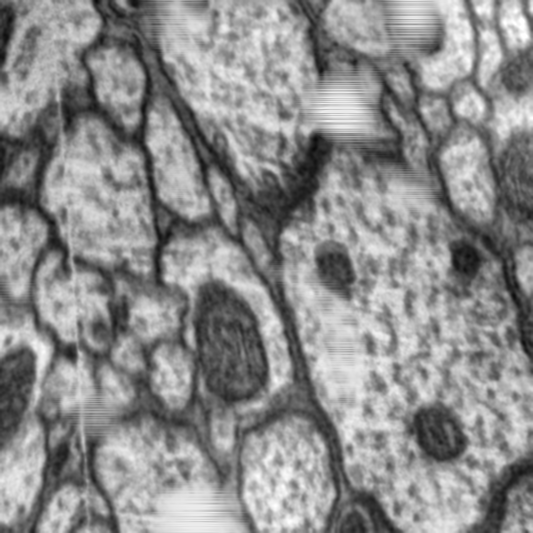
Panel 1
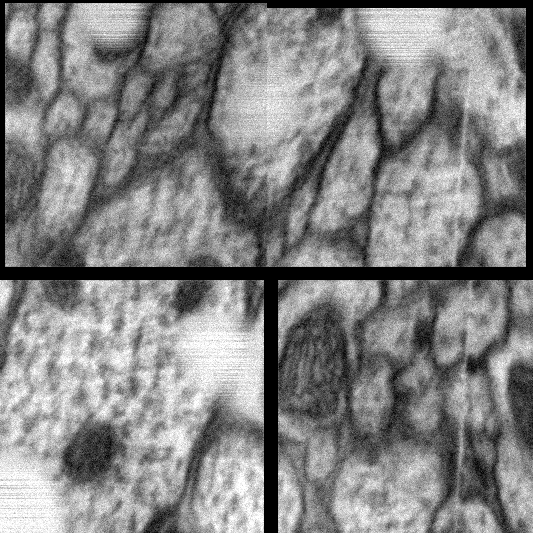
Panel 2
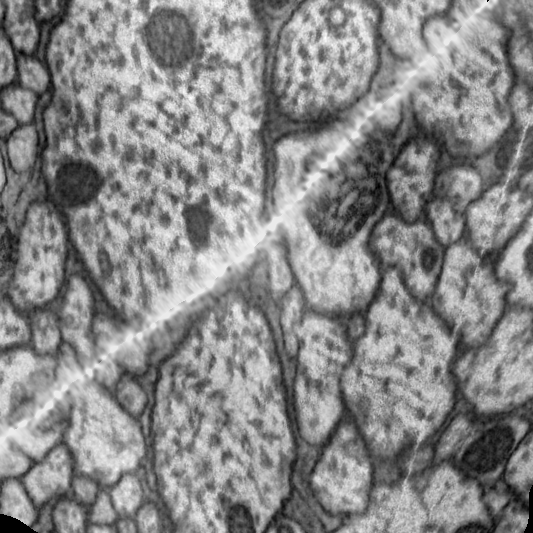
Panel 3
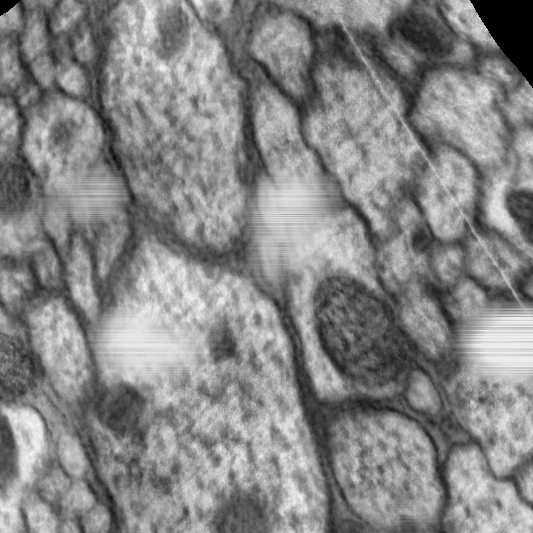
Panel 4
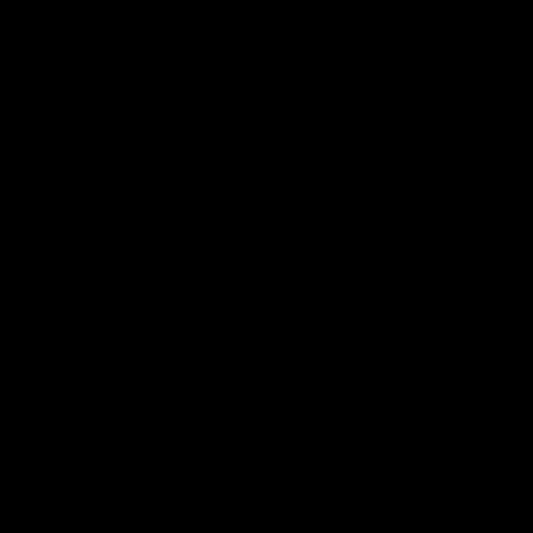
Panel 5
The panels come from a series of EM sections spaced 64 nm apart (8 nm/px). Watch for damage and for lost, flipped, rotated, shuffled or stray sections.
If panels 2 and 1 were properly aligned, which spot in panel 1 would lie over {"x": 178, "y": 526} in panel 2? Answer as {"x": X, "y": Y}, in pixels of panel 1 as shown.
{"x": 351, "y": 513}

